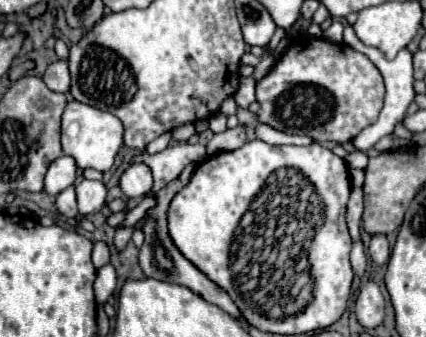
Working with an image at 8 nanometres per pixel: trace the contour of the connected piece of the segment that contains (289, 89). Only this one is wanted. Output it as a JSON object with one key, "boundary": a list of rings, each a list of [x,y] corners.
{"boundary":[[[308,38],[308,40],[304,40],[304,42],[292,44],[292,46],[276,60],[276,66],[272,68],[272,72],[270,72],[268,76],[264,76],[264,78],[258,82],[258,86],[256,86],[256,102],[260,104],[258,122],[268,124],[268,126],[272,126],[272,128],[276,128],[276,130],[280,130],[280,132],[286,132],[286,134],[308,134],[308,136],[312,136],[316,142],[334,140],[334,142],[344,144],[344,142],[350,142],[356,134],[360,134],[366,126],[370,126],[370,124],[376,122],[376,118],[378,118],[378,114],[380,114],[380,110],[382,110],[382,106],[384,106],[384,92],[386,92],[386,88],[384,88],[382,74],[380,74],[380,70],[368,60],[368,56],[364,56],[364,54],[360,54],[360,52],[356,52],[356,50],[352,50],[352,54],[344,54],[344,46],[342,46],[342,44],[332,44],[332,42],[326,42],[326,40],[322,40],[322,38]]]}

